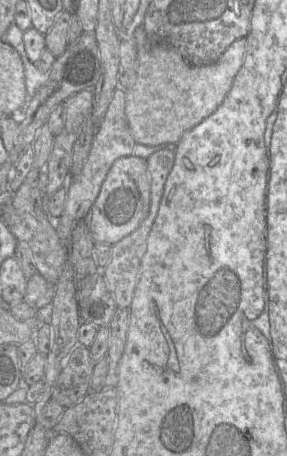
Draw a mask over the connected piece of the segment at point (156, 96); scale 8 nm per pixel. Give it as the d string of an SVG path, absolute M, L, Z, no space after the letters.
M143 26L136 28L136 81L126 90L125 114L136 143L157 146L177 143L184 132L211 115L224 101L243 66L247 36L233 42L213 63L195 66L167 42L152 41Z

